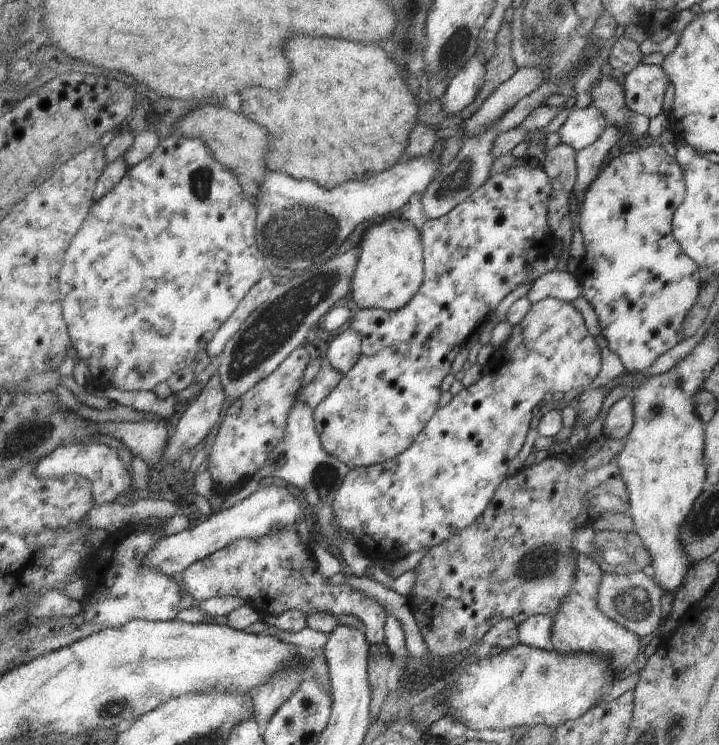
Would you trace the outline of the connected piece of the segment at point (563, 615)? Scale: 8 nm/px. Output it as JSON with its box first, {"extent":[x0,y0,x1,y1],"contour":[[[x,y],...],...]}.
{"extent":[551,553,638,677],"contour":[[[579,553],[576,558],[578,572],[575,573],[573,588],[567,593],[560,609],[555,615],[551,642],[558,651],[587,651],[590,653],[605,653],[614,658],[614,674],[619,677],[625,675],[633,666],[635,655],[638,653],[638,638],[628,633],[622,626],[611,622],[606,615],[598,609],[597,590],[598,582],[602,578],[602,569],[598,563],[587,554]]]}

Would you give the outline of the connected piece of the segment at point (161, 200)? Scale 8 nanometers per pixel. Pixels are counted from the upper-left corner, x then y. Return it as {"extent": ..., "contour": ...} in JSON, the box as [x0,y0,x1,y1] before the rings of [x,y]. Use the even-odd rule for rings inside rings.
{"extent":[60,133,269,391],"contour":[[[179,133],[161,140],[153,154],[129,168],[127,176],[108,195],[94,203],[90,216],[67,249],[60,273],[60,298],[72,346],[91,374],[101,378],[103,387],[151,391],[157,388],[157,384],[169,380],[175,372],[194,366],[197,354],[206,350],[221,325],[232,317],[250,290],[269,273],[269,257],[261,250],[257,238],[257,215],[255,202],[246,185],[211,154],[206,142],[200,138],[188,139]]]}

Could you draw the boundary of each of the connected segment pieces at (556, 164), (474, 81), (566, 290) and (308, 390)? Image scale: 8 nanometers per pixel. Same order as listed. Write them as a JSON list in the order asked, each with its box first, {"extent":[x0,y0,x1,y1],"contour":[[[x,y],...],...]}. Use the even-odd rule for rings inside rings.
[{"extent":[543,142,576,216],"contour":[[[560,142],[550,151],[545,152],[543,168],[550,175],[551,184],[553,184],[553,196],[551,196],[551,210],[565,210],[567,216],[567,208],[569,208],[569,196],[572,192],[572,186],[575,180],[576,170],[574,167],[574,156],[576,151],[565,143]]]},{"extent":[442,50,486,115],"contour":[[[478,50],[474,57],[462,68],[461,74],[455,75],[454,79],[449,82],[445,94],[442,96],[442,108],[445,114],[459,115],[477,100],[478,94],[482,91],[486,81],[486,64],[482,53]]]},{"extent":[527,268,582,305],"contour":[[[556,268],[532,281],[527,293],[532,305],[549,297],[569,302],[578,296],[582,296],[582,288],[577,281],[577,274],[559,271]]]},{"extent":[296,359,344,409],"contour":[[[324,359],[319,374],[300,388],[296,400],[307,403],[312,409],[317,408],[340,385],[344,376]]]}]

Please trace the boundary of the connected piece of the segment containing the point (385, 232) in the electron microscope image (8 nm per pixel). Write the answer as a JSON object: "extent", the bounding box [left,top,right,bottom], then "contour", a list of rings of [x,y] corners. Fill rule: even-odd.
{"extent":[351,217,426,309],"contour":[[[391,217],[371,225],[359,244],[358,265],[352,276],[351,304],[354,308],[402,309],[419,292],[426,277],[422,234],[411,221]]]}

